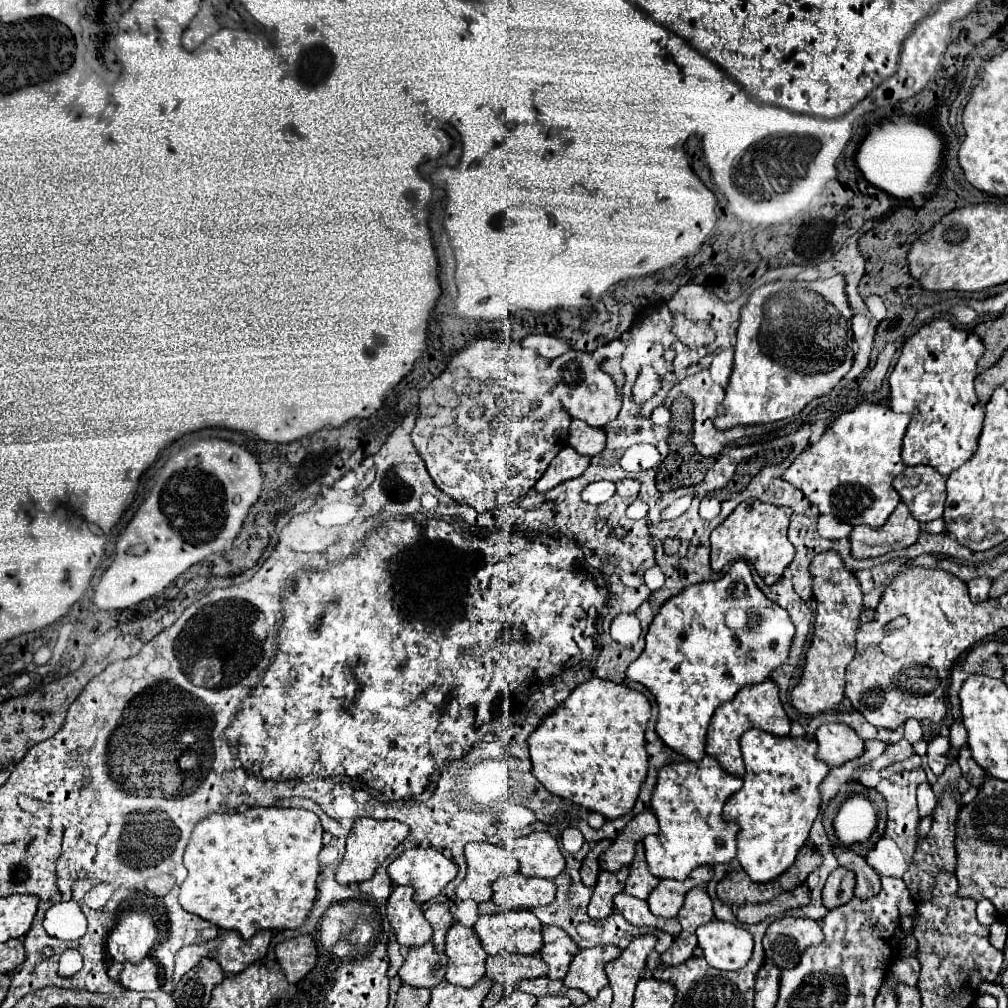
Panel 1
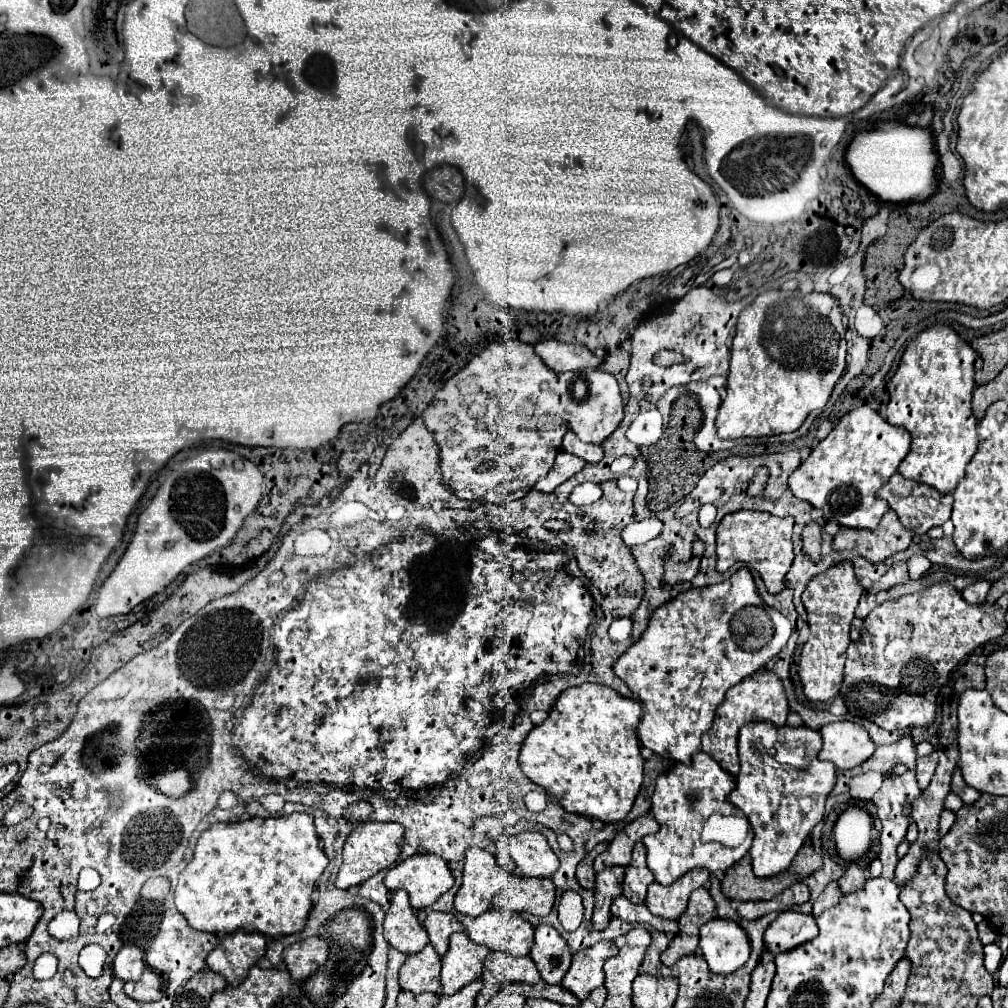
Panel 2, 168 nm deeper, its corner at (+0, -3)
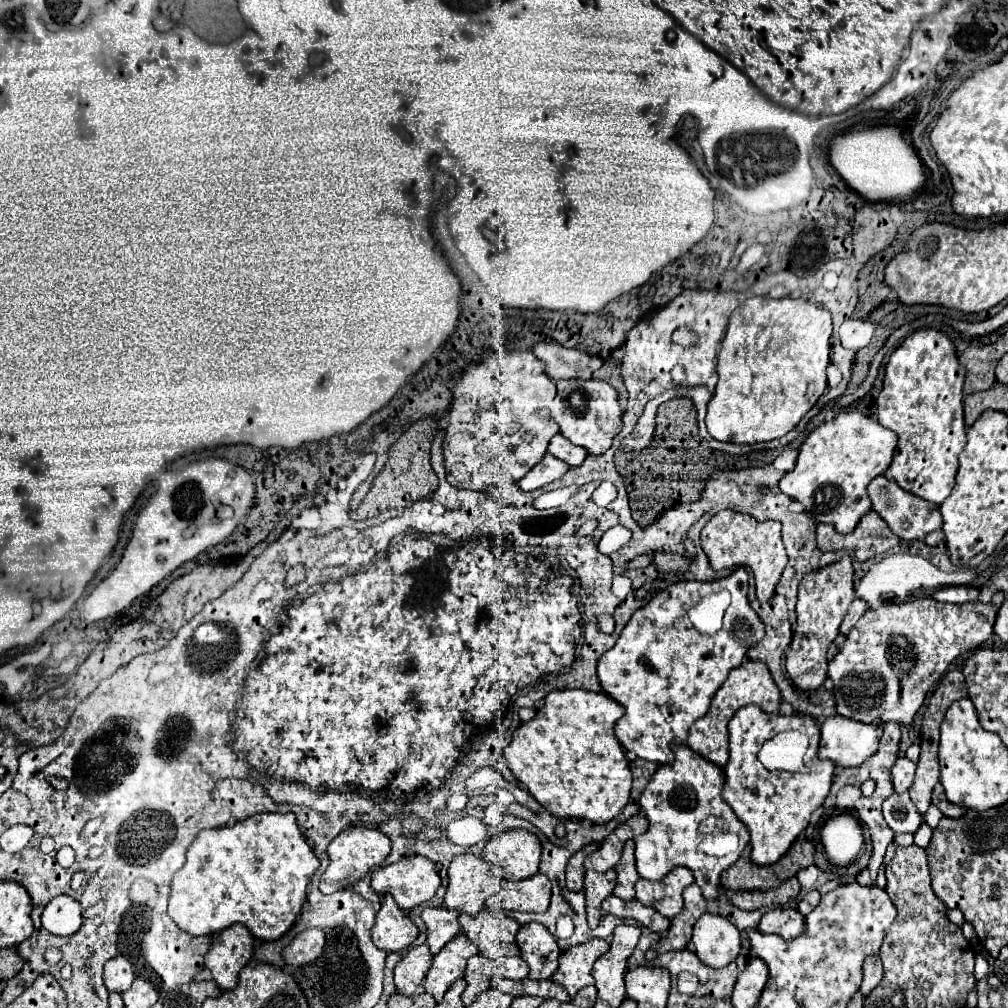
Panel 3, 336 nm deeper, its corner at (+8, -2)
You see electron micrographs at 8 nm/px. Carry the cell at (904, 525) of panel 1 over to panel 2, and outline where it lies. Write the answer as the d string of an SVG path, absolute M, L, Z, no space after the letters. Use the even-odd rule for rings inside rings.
M892 509L882 517L874 531L864 529L842 529L834 537L836 551L856 551L870 563L880 563L890 555L904 551L912 543L912 531L900 525L900 519Z

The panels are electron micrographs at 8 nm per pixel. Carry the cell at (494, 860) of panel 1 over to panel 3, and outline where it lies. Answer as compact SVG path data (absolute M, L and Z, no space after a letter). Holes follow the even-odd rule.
M474 854L456 856L448 870L450 884L444 896L444 906L448 910L476 916L484 908L486 898L492 896L500 886L500 882L490 876L488 862Z

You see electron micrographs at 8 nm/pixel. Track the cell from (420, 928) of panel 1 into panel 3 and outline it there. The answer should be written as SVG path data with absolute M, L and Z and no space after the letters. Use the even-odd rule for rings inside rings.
M390 894L382 898L382 908L376 914L372 926L372 940L380 950L402 952L418 936L416 924L408 918L408 912L400 910Z

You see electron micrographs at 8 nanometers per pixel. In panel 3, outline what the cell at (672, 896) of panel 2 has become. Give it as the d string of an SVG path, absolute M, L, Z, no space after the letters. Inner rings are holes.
M674 868L670 870L660 882L644 880L640 878L636 882L636 900L644 906L656 908L666 918L674 918L684 902L682 902L682 890L694 882L694 876L688 868Z

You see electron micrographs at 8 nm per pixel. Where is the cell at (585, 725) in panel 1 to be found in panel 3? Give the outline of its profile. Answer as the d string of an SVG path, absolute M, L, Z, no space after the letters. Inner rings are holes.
M552 690L534 720L522 722L514 730L512 742L504 750L506 764L552 816L608 824L628 804L632 786L628 760L614 736L614 724L622 712L622 706L606 694Z

